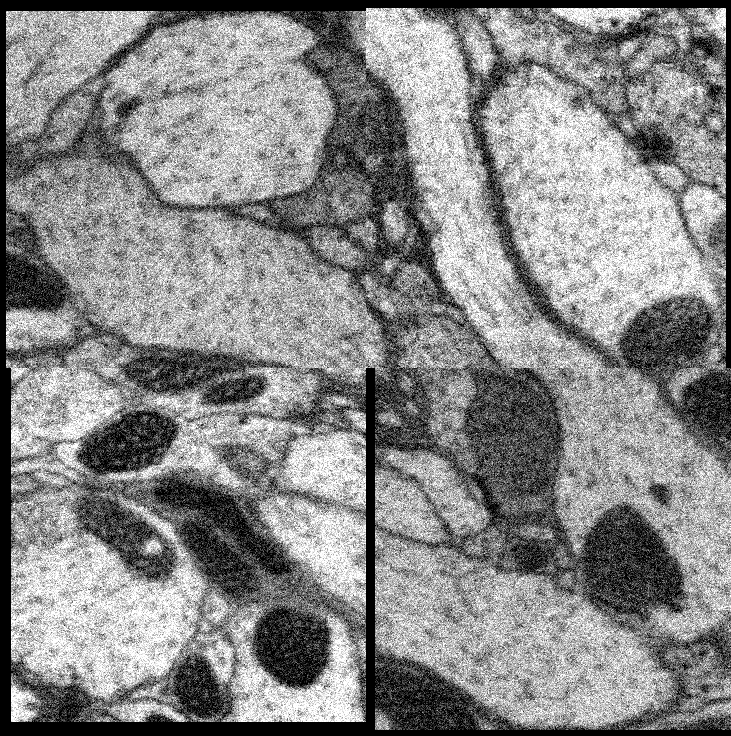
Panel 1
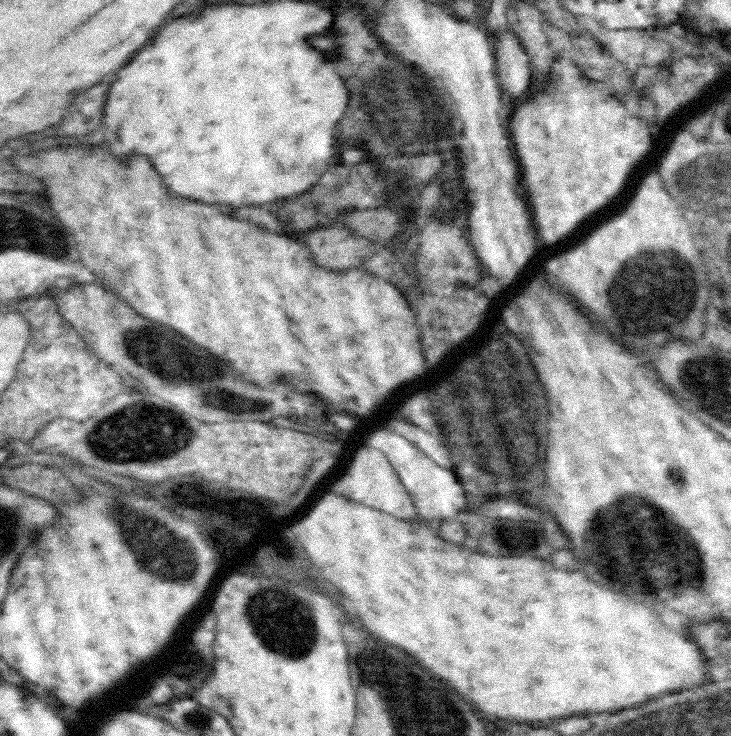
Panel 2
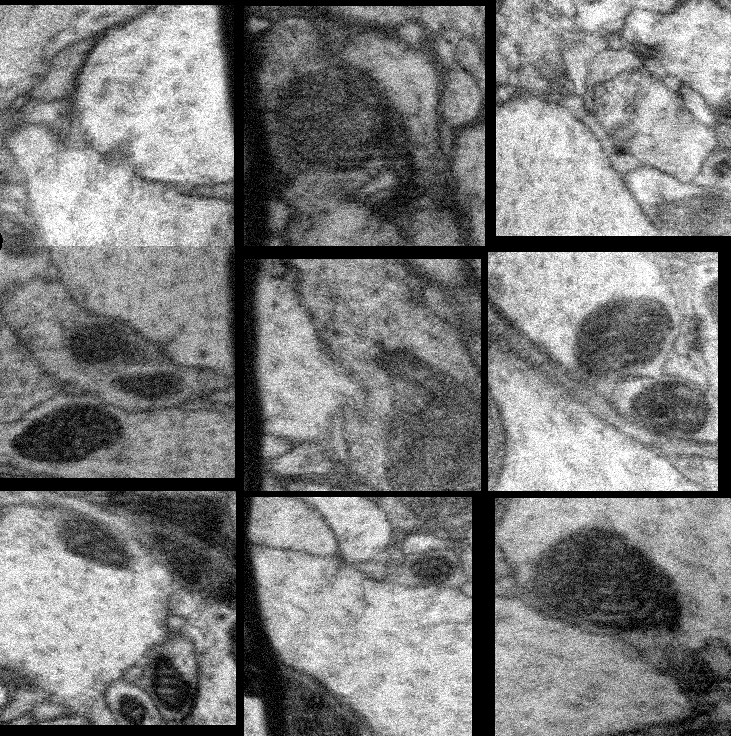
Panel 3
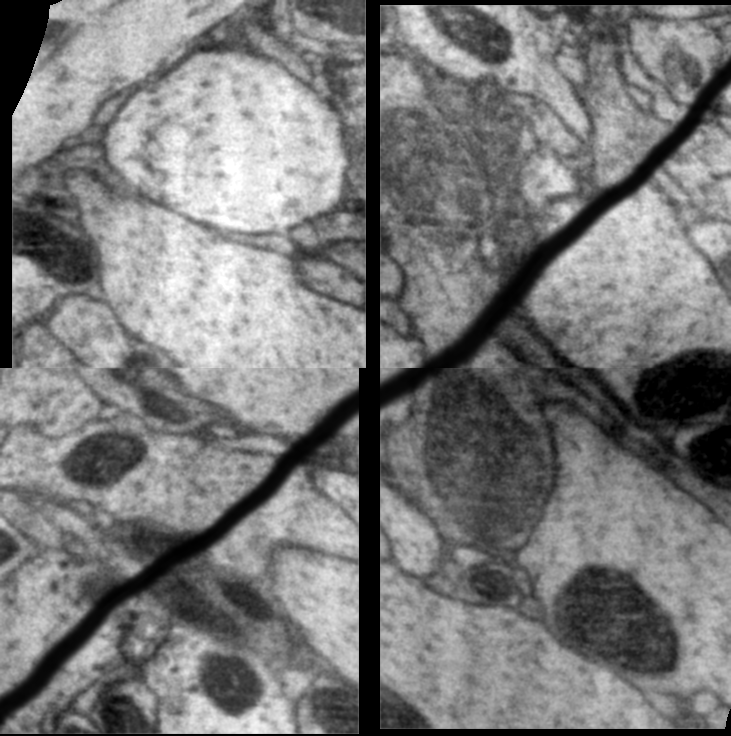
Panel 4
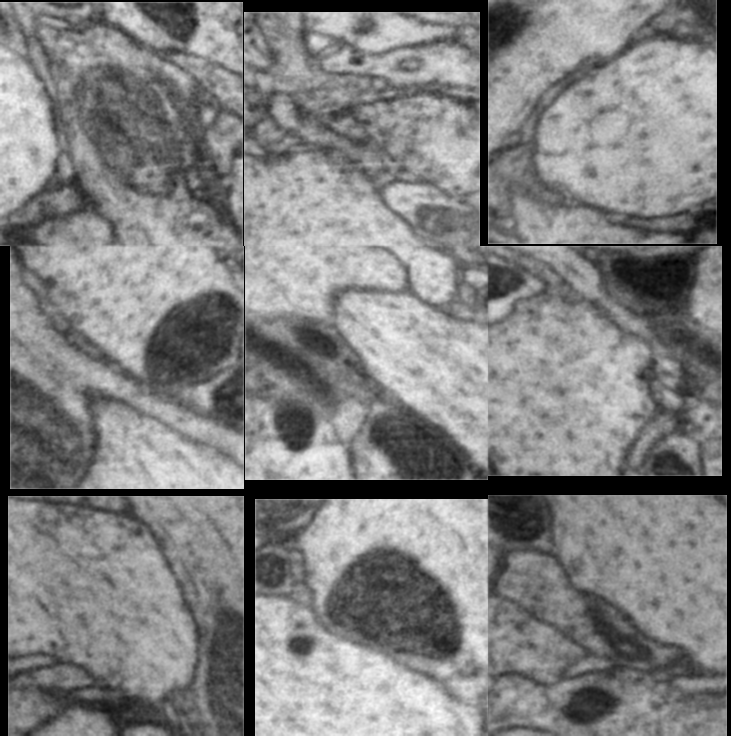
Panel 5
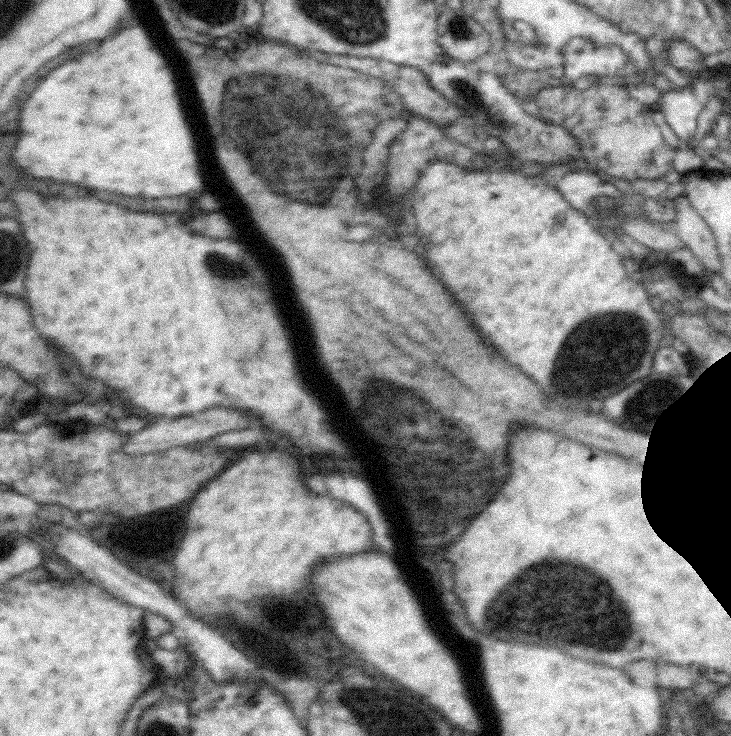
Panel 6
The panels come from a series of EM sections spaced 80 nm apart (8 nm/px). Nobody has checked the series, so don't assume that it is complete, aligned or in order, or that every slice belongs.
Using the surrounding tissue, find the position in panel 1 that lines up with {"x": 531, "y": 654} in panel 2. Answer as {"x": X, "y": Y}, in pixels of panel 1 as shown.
{"x": 531, "y": 667}

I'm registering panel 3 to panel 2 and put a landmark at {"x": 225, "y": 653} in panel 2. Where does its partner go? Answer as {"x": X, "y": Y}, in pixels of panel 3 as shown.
{"x": 205, "y": 674}

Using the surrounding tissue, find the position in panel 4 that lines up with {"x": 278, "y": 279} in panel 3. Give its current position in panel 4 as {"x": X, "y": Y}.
{"x": 408, "y": 345}

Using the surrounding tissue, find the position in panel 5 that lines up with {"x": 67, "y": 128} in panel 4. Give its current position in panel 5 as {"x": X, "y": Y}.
{"x": 507, "y": 126}

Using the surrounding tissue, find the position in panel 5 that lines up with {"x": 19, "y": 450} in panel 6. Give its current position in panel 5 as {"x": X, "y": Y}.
{"x": 559, "y": 694}

